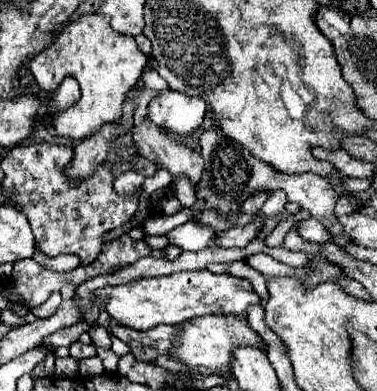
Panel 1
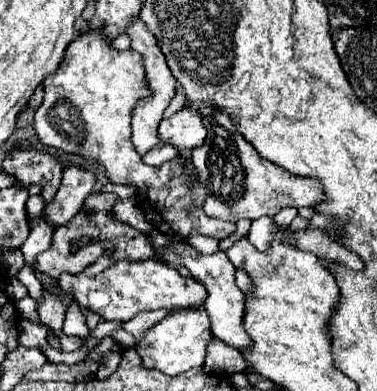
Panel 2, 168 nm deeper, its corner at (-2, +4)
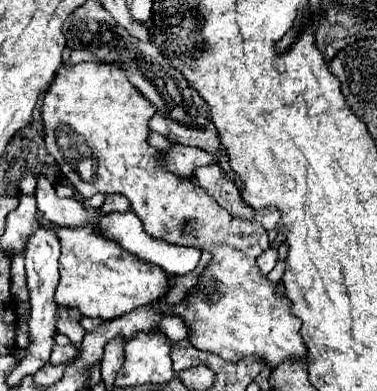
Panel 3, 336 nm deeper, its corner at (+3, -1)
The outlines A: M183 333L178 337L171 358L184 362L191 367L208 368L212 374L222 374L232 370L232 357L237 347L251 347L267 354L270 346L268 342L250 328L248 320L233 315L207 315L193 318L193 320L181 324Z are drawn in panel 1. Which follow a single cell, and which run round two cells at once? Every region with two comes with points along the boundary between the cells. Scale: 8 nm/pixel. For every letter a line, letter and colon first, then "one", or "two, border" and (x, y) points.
A: one

